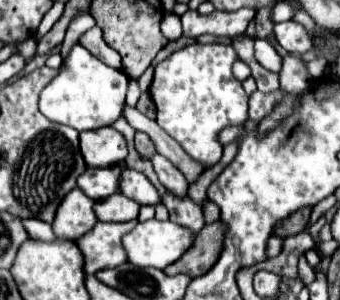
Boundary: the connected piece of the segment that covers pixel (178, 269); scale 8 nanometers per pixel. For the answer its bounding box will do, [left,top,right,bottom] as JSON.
[165,222,221,278]

